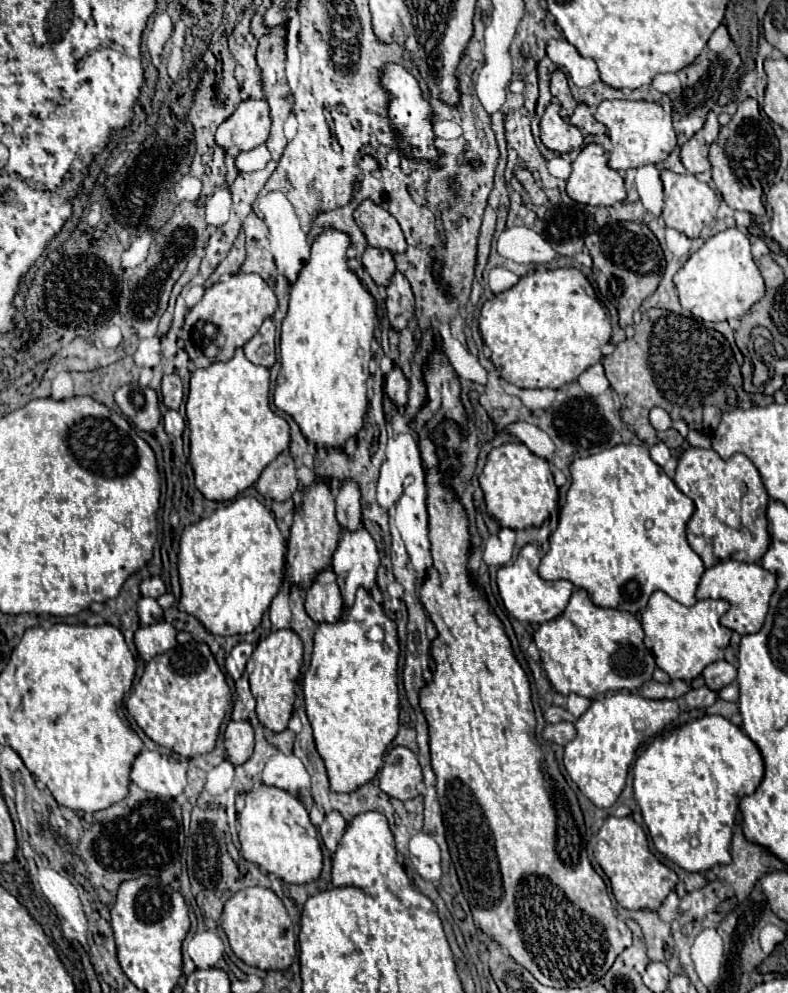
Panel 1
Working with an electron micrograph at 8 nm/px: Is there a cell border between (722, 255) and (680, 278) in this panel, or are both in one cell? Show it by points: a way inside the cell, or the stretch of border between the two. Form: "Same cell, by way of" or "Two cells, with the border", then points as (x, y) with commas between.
Same cell, by way of (701, 274)

